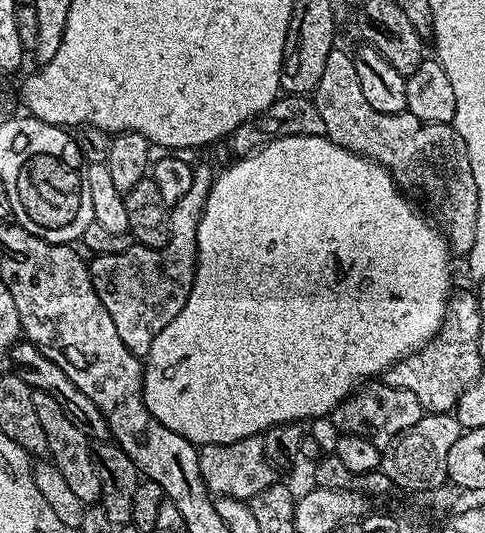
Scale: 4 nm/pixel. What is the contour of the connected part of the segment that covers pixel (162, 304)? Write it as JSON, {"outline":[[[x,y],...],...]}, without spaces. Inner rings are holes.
{"outline":[[[194,166],[188,193],[169,207],[165,242],[157,248],[141,247],[142,262],[130,262],[129,253],[96,254],[89,259],[92,288],[96,288],[100,304],[108,308],[108,316],[112,316],[112,324],[116,324],[116,332],[120,332],[120,340],[124,340],[128,352],[139,356],[149,352],[152,340],[156,340],[156,336],[160,336],[160,332],[176,317],[180,308],[184,308],[192,292],[194,272],[198,269],[200,216],[204,212],[204,204],[215,177],[215,167]]]}

